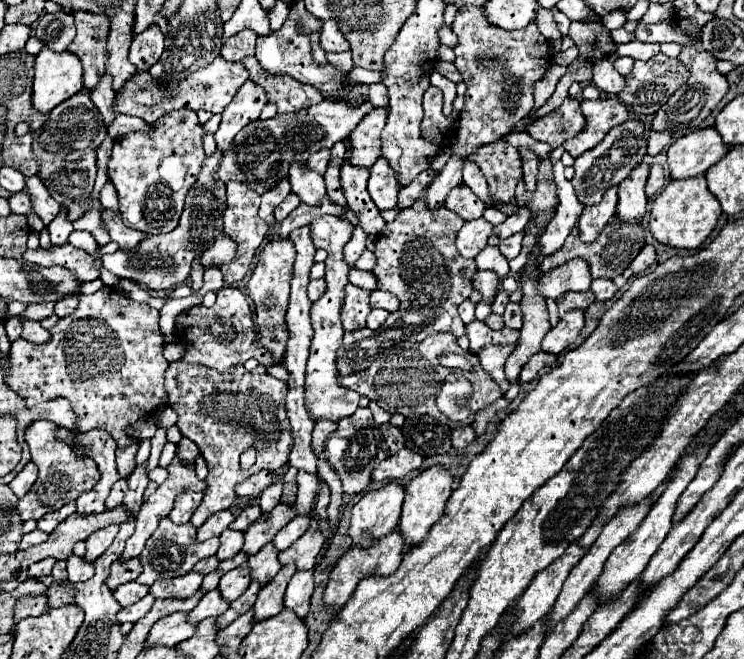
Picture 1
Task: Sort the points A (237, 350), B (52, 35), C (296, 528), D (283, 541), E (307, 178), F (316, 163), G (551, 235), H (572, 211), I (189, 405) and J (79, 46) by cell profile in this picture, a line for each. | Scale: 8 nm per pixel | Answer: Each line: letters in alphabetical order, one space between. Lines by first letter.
A
B
C D
E
F
G H
I
J

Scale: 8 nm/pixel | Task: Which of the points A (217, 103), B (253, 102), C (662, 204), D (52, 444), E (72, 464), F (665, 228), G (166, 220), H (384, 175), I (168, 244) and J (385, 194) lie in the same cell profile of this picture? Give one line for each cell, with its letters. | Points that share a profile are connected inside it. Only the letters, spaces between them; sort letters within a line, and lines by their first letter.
A
B
C F
D E
G
H J
I

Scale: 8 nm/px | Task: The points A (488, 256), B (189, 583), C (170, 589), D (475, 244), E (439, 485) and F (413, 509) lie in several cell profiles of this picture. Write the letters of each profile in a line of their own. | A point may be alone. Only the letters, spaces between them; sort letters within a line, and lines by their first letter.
A
B C
D
E F

